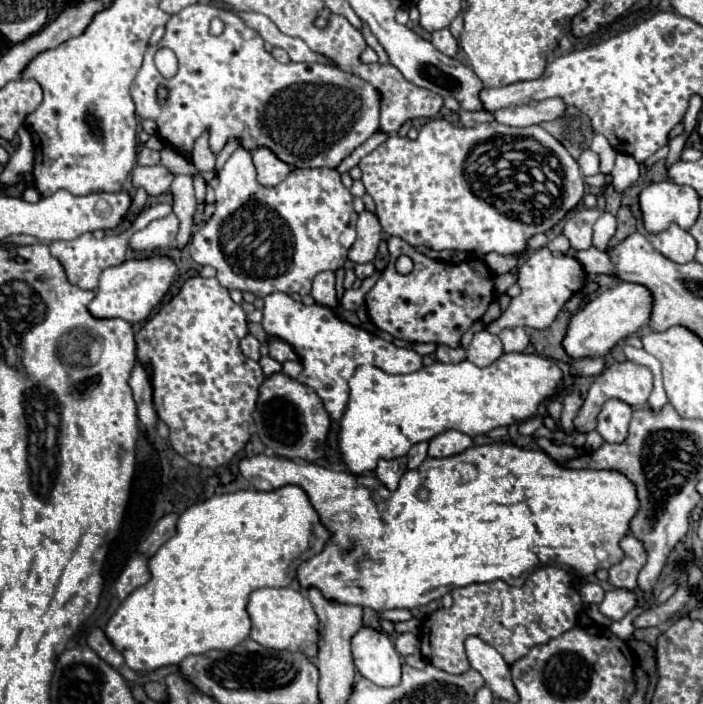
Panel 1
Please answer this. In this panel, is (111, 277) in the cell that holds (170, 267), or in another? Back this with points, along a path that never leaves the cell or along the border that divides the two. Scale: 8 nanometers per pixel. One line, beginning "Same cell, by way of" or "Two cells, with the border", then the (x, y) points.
Same cell, by way of (132, 272), (124, 278)

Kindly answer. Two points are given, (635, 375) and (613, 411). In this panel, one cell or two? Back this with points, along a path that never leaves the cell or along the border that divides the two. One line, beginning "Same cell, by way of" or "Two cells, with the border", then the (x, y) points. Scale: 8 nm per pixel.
Two cells, with the border (596, 429), (598, 416), (602, 411), (602, 406), (605, 406), (607, 401), (616, 399), (634, 408)

